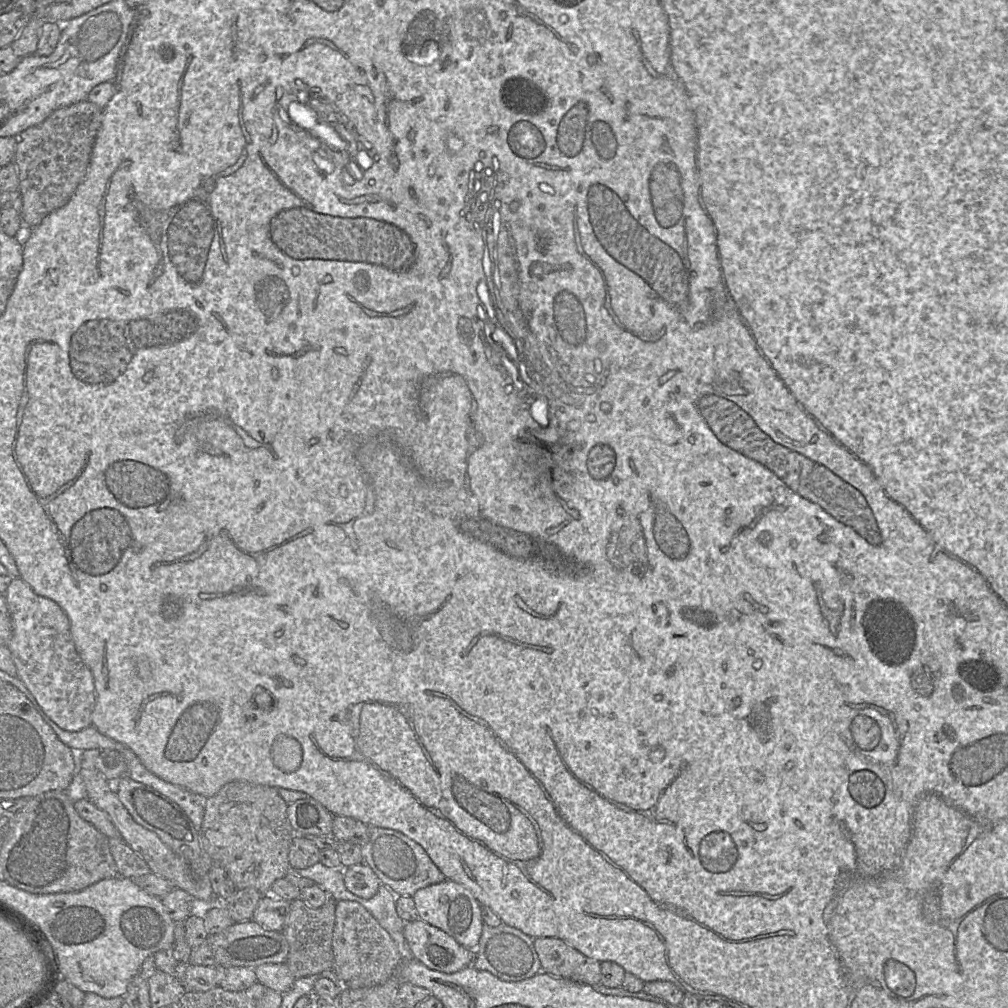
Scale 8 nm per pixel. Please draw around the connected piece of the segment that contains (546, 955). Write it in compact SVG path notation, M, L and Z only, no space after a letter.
M537 938L534 940L534 948L542 971L590 986L601 982L601 962L586 957L561 939Z

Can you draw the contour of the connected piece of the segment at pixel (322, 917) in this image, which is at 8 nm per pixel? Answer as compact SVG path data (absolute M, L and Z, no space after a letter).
M330 897L319 908L311 908L301 898L291 902L282 933L289 945L286 964L295 979L320 974L323 971L333 971L332 937L335 926L336 903L337 901Z

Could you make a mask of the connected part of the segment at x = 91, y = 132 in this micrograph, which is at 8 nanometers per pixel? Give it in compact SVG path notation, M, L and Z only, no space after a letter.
M88 100L59 108L43 122L17 136L14 163L22 195L22 223L33 229L53 211L63 207L84 180L101 127L103 109Z

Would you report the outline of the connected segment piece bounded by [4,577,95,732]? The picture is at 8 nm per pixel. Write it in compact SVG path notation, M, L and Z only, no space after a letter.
M20 577L12 578L4 595L12 621L8 648L17 677L61 729L77 732L89 727L95 707L94 678L75 648L66 613L53 600L36 594Z

